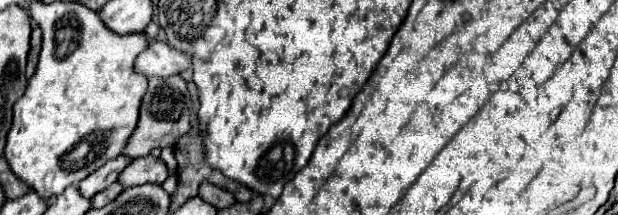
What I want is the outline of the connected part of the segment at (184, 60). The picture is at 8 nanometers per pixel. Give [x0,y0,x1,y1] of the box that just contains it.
[134,40,192,78]

